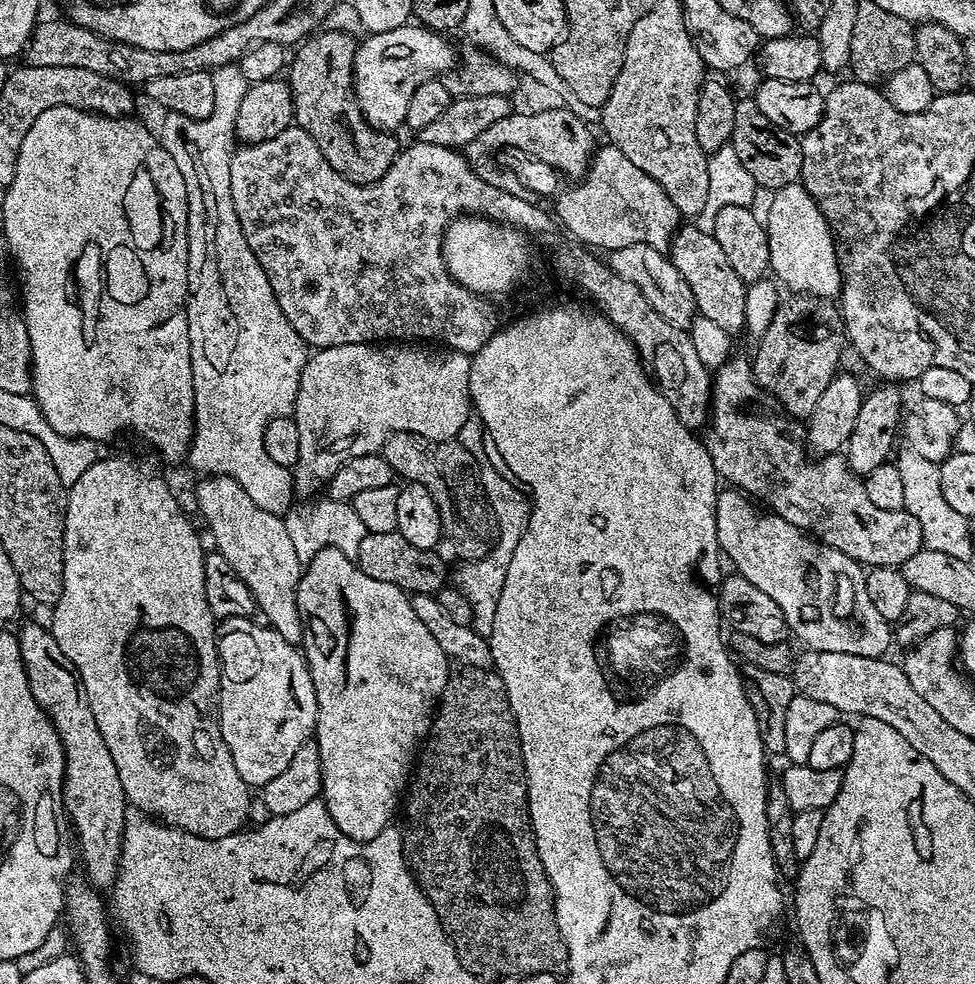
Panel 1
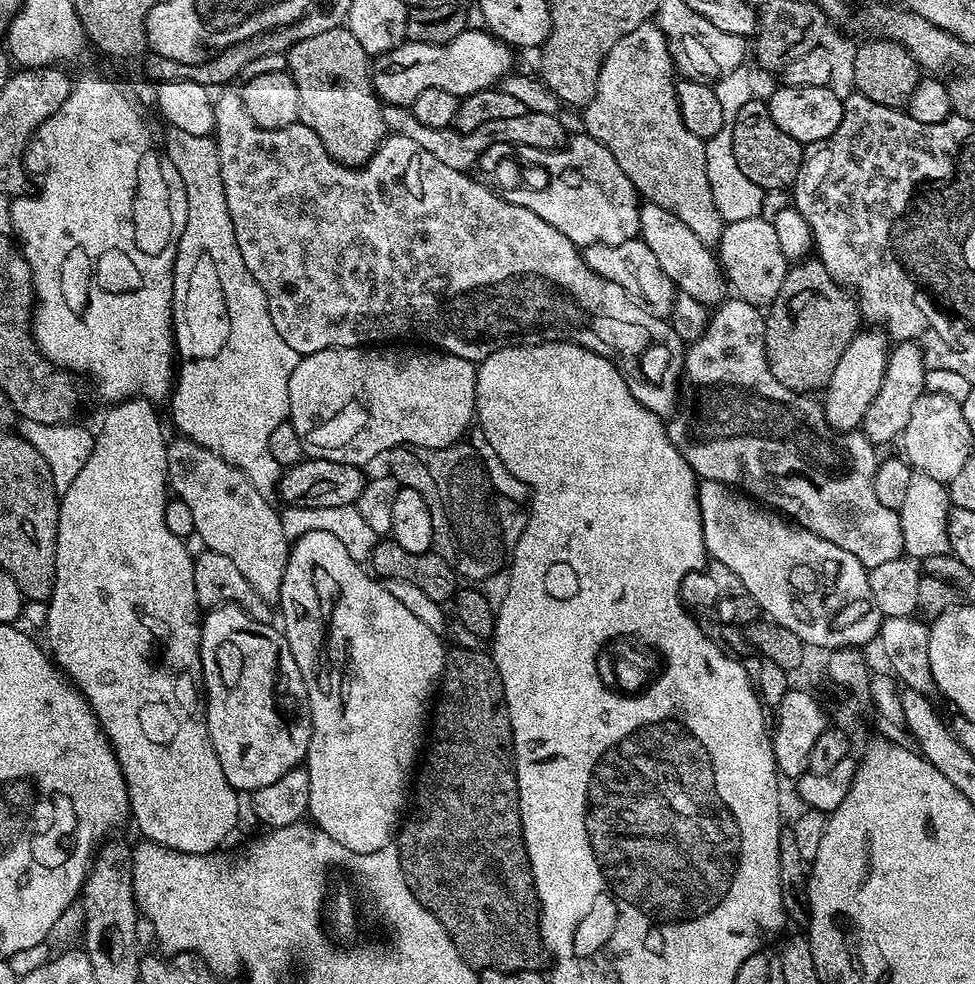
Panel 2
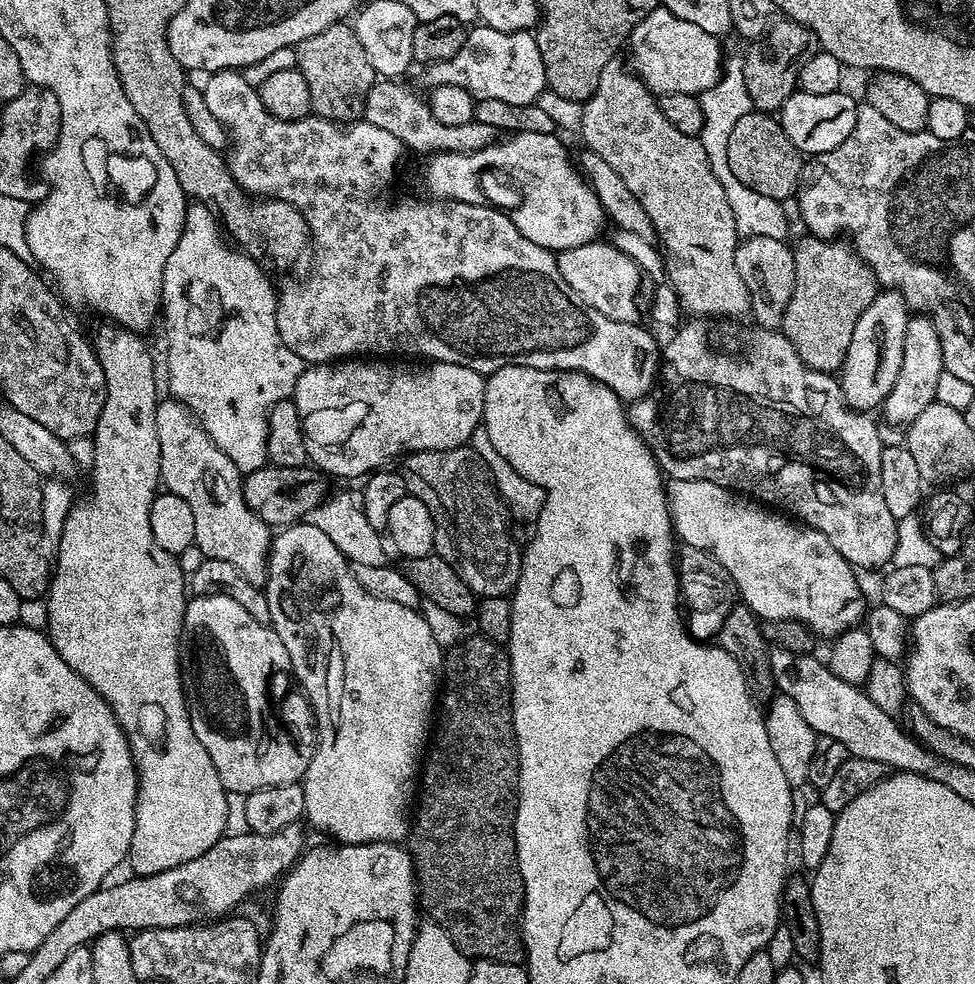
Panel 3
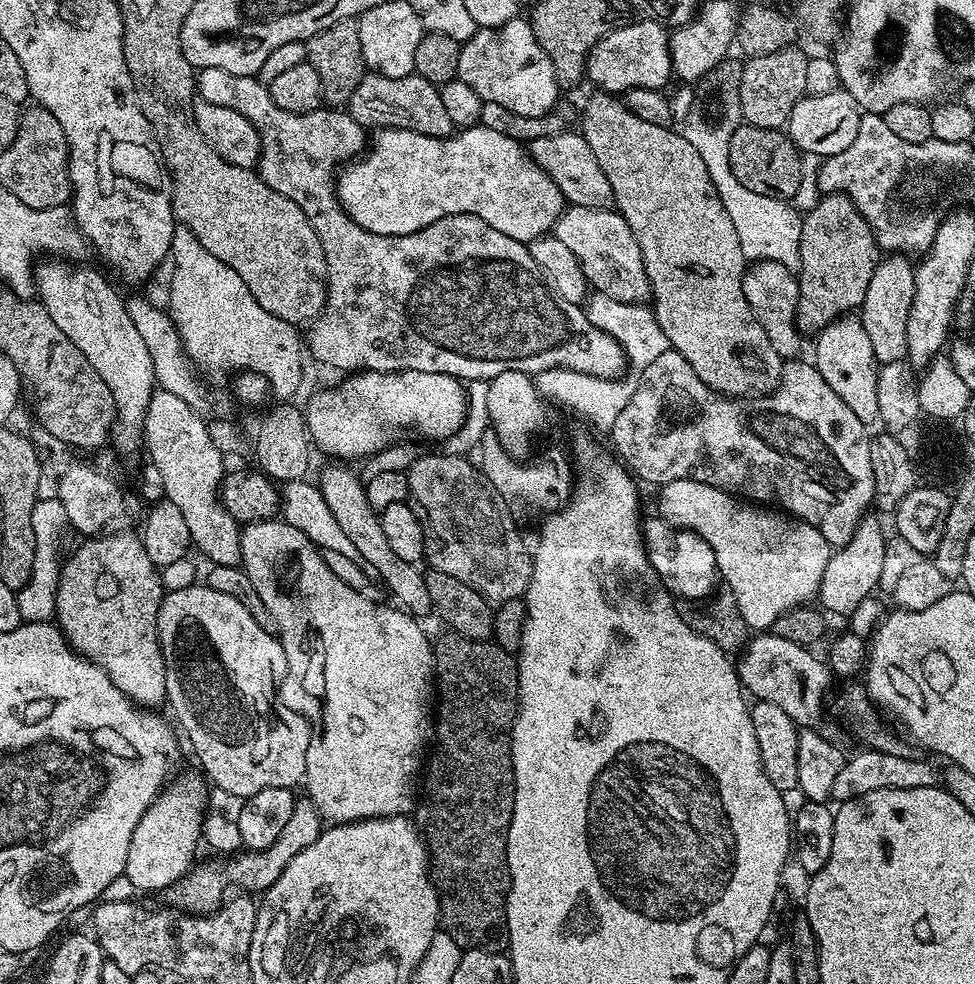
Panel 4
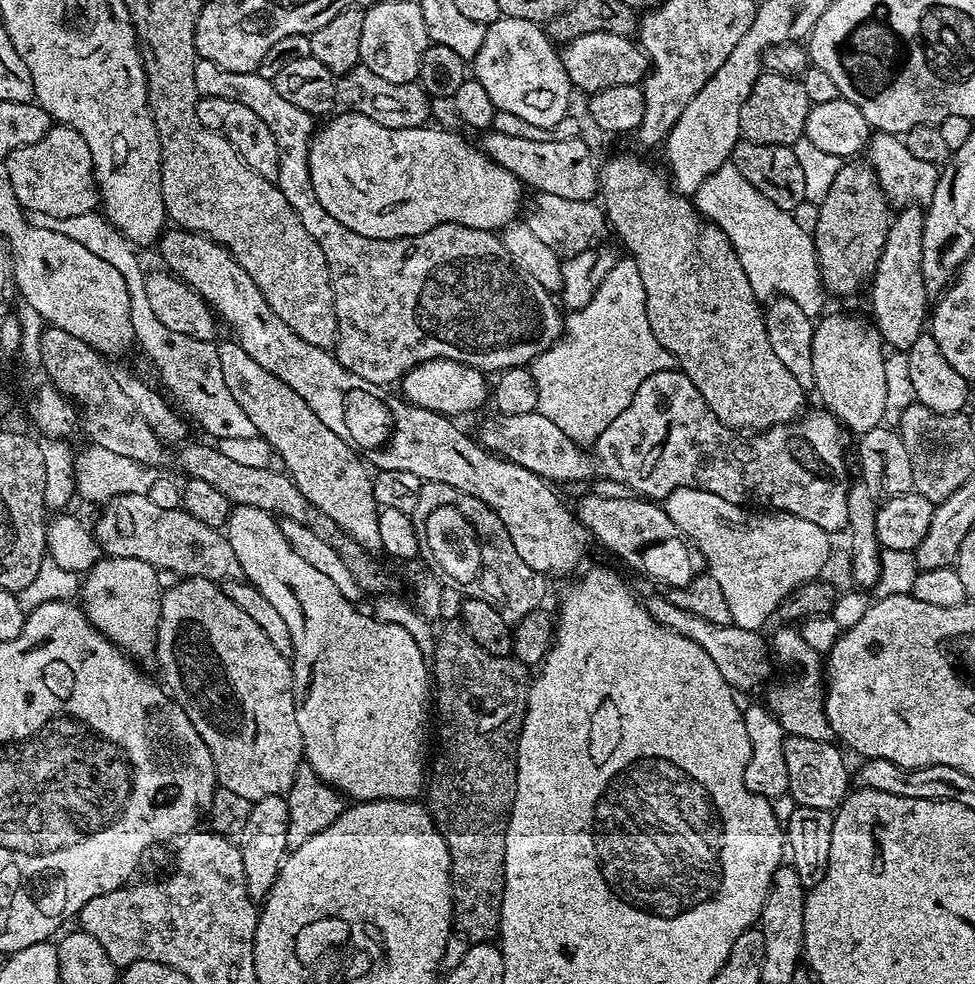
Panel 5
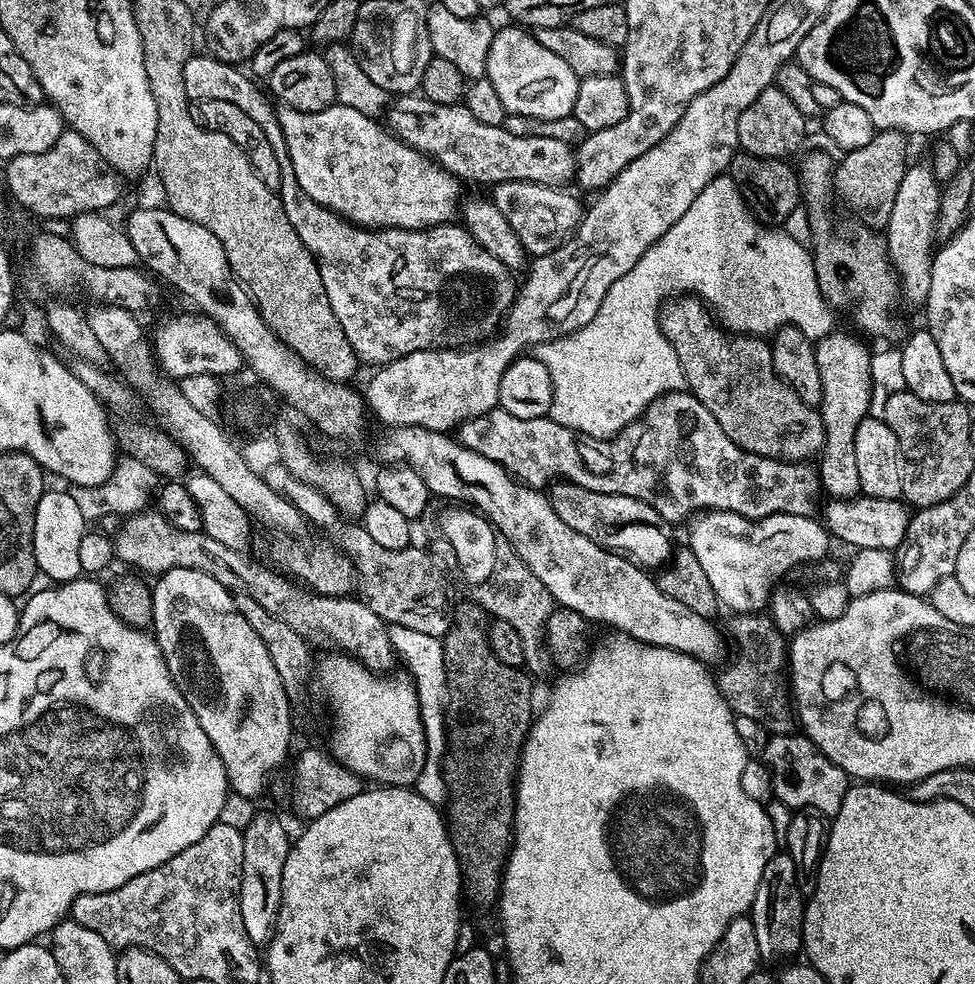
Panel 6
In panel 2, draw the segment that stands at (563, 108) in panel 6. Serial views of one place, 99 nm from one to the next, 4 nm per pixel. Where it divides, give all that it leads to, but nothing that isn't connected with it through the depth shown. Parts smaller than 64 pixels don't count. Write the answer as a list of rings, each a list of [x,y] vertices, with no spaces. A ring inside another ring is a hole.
[[[476,26],[458,34],[445,44],[405,42],[392,52],[377,56],[372,70],[372,85],[384,104],[410,106],[422,90],[450,90],[461,98],[478,90],[497,87],[513,71],[513,49],[487,30],[479,32]]]

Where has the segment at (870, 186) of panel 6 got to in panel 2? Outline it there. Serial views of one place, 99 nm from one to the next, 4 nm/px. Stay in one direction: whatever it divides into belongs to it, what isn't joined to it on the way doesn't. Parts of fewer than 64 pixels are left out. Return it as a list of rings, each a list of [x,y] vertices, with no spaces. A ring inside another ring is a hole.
[[[805,258],[793,263],[764,321],[766,358],[774,378],[795,392],[819,393],[828,387],[838,358],[846,354],[846,346],[850,346],[861,324],[856,297],[830,278],[820,259]]]

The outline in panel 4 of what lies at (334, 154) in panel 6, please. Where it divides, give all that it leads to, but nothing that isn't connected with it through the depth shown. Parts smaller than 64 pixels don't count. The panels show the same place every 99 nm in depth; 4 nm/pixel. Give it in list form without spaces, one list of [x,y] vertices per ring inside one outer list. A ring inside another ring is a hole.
[[[483,126],[462,128],[453,131],[451,136],[427,136],[426,134],[418,134],[414,130],[402,130],[401,128],[376,128],[373,133],[373,136],[371,133],[370,147],[367,151],[359,158],[345,163],[339,169],[336,181],[336,197],[340,200],[340,207],[355,224],[362,226],[362,230],[370,230],[379,236],[405,236],[406,234],[414,234],[447,216],[470,214],[482,218],[482,222],[494,226],[494,230],[502,230],[502,234],[510,234],[510,238],[531,242],[540,236],[549,235],[555,229],[556,220],[563,214],[566,207],[564,195],[558,190],[558,186],[550,178],[550,174],[546,174],[534,163],[529,149],[521,141],[506,138],[506,134],[497,134],[496,131]]]

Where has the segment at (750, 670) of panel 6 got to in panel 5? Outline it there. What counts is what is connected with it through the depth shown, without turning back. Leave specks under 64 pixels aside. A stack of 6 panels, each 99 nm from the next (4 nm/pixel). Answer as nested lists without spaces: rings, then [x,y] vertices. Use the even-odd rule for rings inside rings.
[[[780,627],[784,628],[778,629],[773,636],[770,636],[770,648],[775,655],[777,652],[786,663],[796,664],[796,677],[786,681],[785,684],[774,685],[775,683],[773,683],[767,689],[769,692],[766,707],[787,735],[830,742],[834,738],[834,734],[824,710],[826,692],[822,681],[821,657],[813,652],[810,646],[806,646],[806,642],[795,627]]]

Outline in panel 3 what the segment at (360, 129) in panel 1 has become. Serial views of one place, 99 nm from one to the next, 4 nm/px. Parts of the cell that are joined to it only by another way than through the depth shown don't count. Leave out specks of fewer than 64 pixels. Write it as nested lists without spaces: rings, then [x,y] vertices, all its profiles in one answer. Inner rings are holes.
[[[348,22],[332,24],[322,34],[314,34],[314,38],[295,45],[295,49],[296,67],[310,88],[312,112],[321,120],[359,121],[364,115],[366,94],[378,77],[374,66],[370,66],[370,58],[366,58],[366,50],[362,50],[362,42],[358,42],[355,27]]]

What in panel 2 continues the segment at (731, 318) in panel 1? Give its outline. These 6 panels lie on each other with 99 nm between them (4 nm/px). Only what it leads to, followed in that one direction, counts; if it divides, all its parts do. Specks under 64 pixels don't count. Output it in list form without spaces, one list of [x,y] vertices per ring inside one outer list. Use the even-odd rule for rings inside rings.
[[[651,202],[641,203],[640,206],[640,234],[639,239],[650,246],[654,258],[658,258],[658,266],[666,278],[681,292],[690,294],[690,298],[702,302],[706,306],[719,306],[726,299],[726,277],[724,269],[720,267],[719,259],[713,249],[682,218],[670,214],[670,210],[662,210],[662,206]]]

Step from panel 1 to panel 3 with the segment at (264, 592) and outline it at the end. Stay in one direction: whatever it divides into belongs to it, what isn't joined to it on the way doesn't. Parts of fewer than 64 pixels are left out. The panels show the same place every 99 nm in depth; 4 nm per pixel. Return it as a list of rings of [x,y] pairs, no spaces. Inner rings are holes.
[[[180,424],[180,432],[184,432],[180,440],[164,440],[164,470],[160,476],[168,476],[168,483],[164,488],[172,484],[167,491],[171,492],[176,488],[173,493],[180,492],[179,497],[186,500],[191,513],[196,512],[194,534],[200,532],[200,540],[195,544],[204,544],[199,555],[204,557],[207,552],[212,552],[209,560],[229,560],[231,564],[238,566],[240,573],[251,584],[263,585],[268,579],[268,554],[274,536],[269,525],[265,524],[261,516],[254,514],[245,502],[241,472],[236,469],[234,462],[230,462],[230,458],[226,458],[226,454],[222,454],[220,447],[209,436],[188,436],[188,432],[192,432],[188,424]]]

